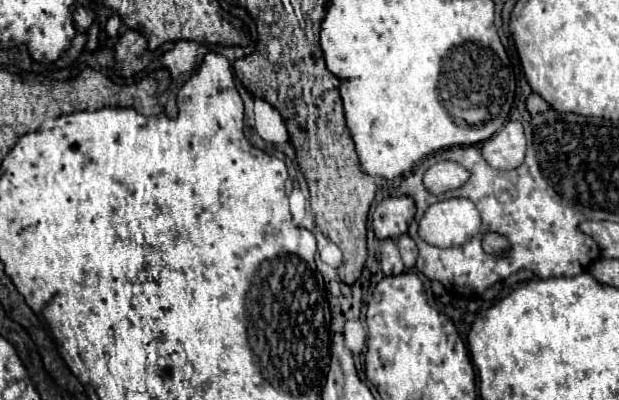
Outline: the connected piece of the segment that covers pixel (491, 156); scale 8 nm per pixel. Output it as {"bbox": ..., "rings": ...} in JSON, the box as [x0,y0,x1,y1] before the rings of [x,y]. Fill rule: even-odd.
{"bbox":[481,121,526,169],"rings":[[[507,121],[505,127],[481,145],[485,161],[495,169],[515,169],[526,154],[524,128],[519,121]]]}

